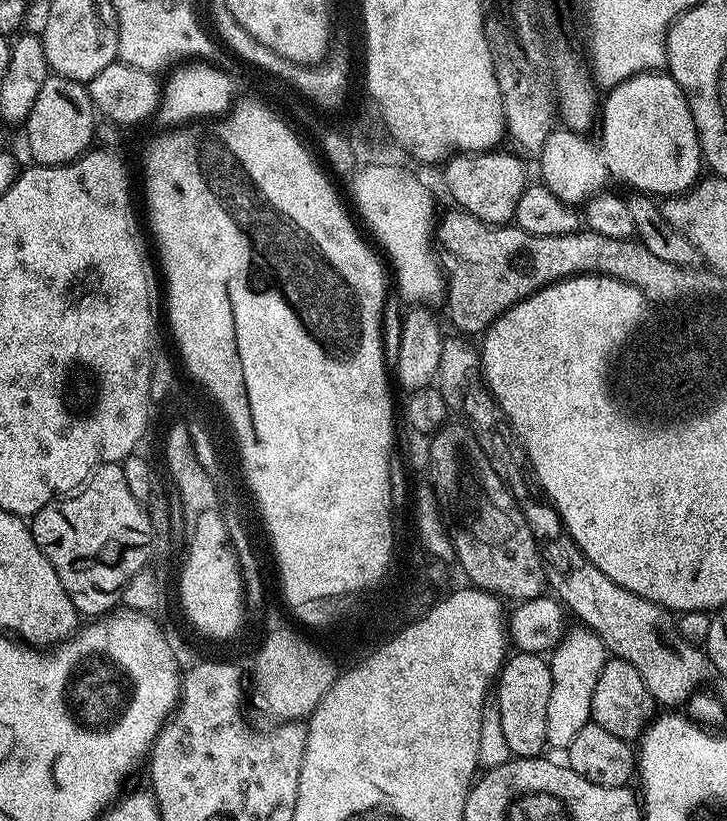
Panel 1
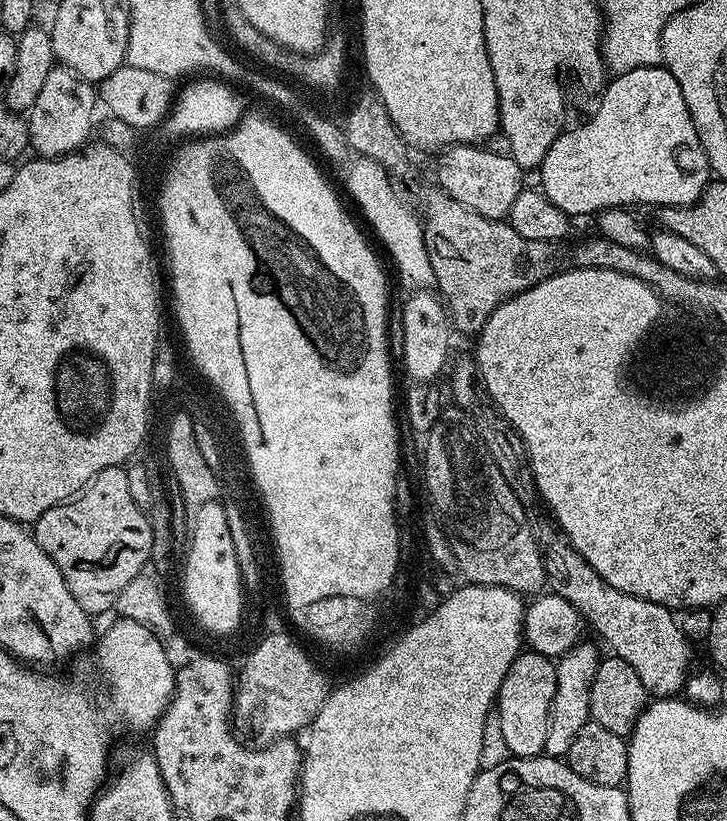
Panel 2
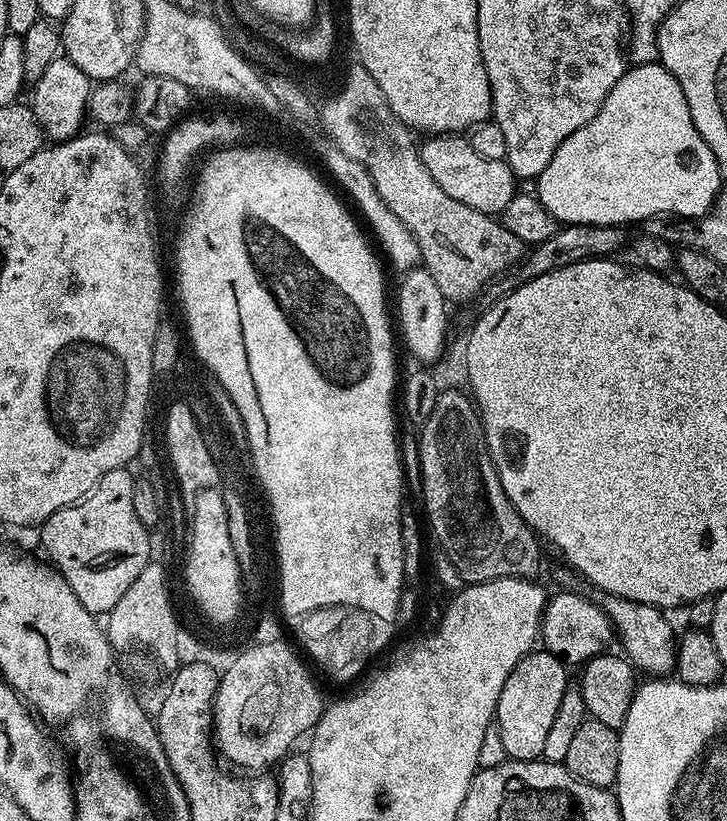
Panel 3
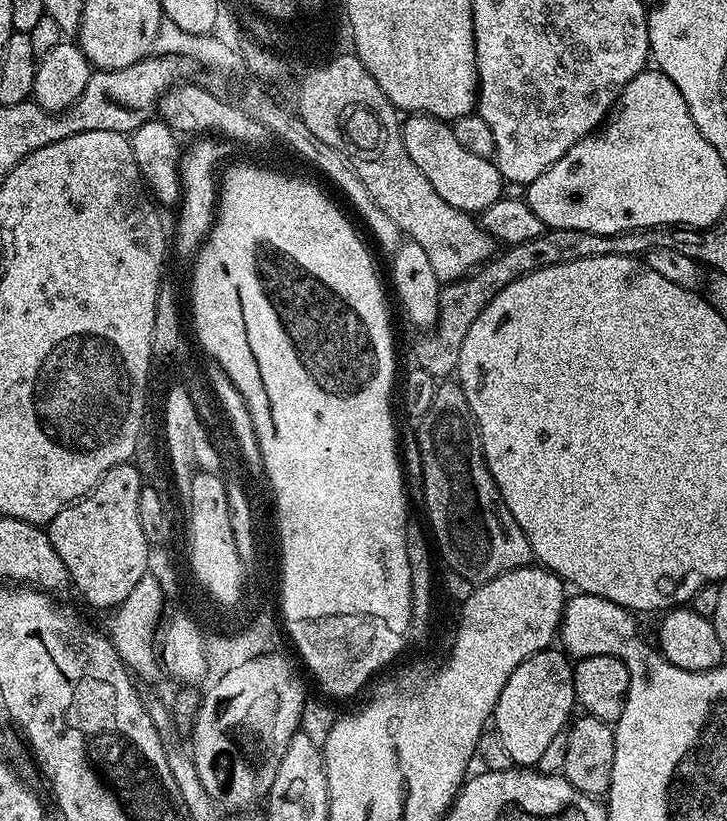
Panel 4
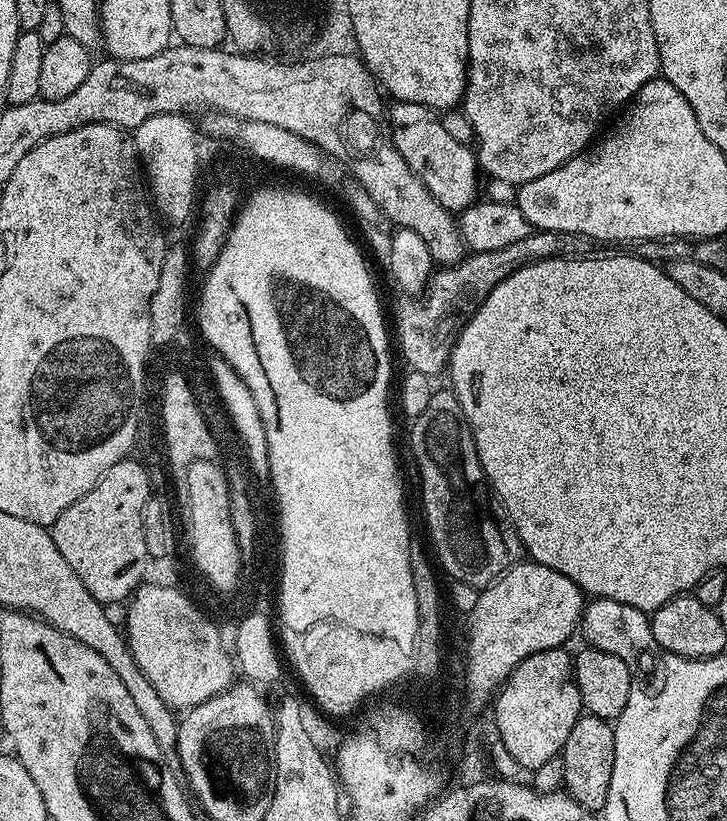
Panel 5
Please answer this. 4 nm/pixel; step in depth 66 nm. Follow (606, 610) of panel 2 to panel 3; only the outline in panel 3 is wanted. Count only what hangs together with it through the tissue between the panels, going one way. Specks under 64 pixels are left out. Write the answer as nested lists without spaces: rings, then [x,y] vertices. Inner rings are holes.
[[[607,594],[601,595],[598,603],[605,614],[611,618],[618,644],[620,640],[621,646],[624,647],[623,655],[633,668],[641,673],[648,672],[644,674],[652,678],[667,677],[675,669],[678,636],[670,626],[667,615],[661,609]]]

